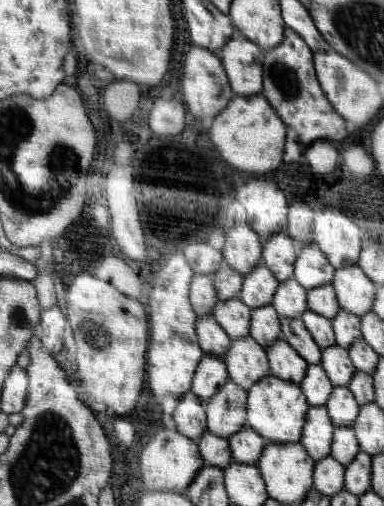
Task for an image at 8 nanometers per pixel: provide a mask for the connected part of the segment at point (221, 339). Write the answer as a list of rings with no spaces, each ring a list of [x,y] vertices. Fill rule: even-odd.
[[[213,314],[204,318],[196,317],[195,330],[199,346],[205,355],[225,359],[226,352],[229,350],[232,340],[218,325],[216,320],[214,320]]]

